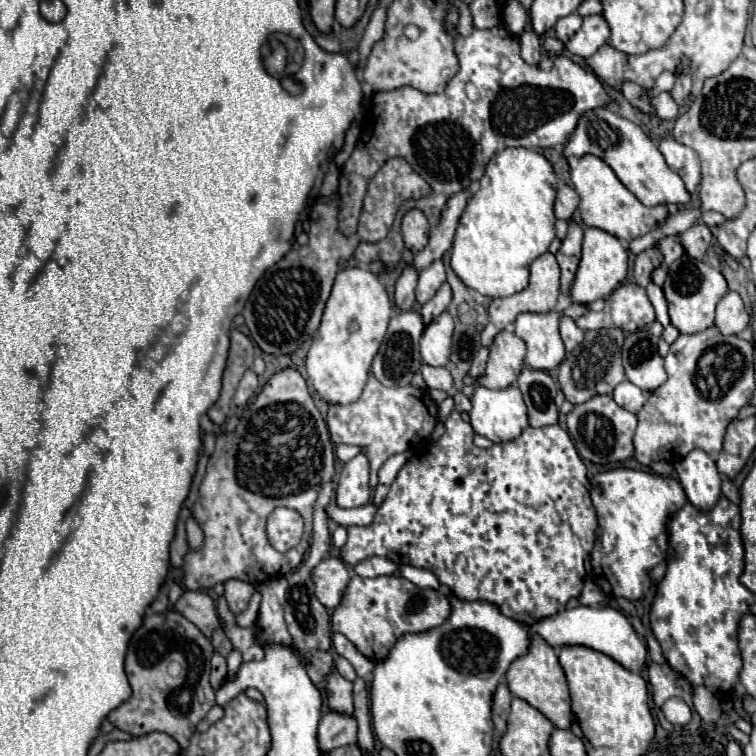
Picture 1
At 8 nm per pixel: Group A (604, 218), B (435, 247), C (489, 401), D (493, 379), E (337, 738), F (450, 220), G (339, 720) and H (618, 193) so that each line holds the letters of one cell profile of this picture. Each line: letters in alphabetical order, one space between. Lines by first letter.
A H
B F
C
D
E G

